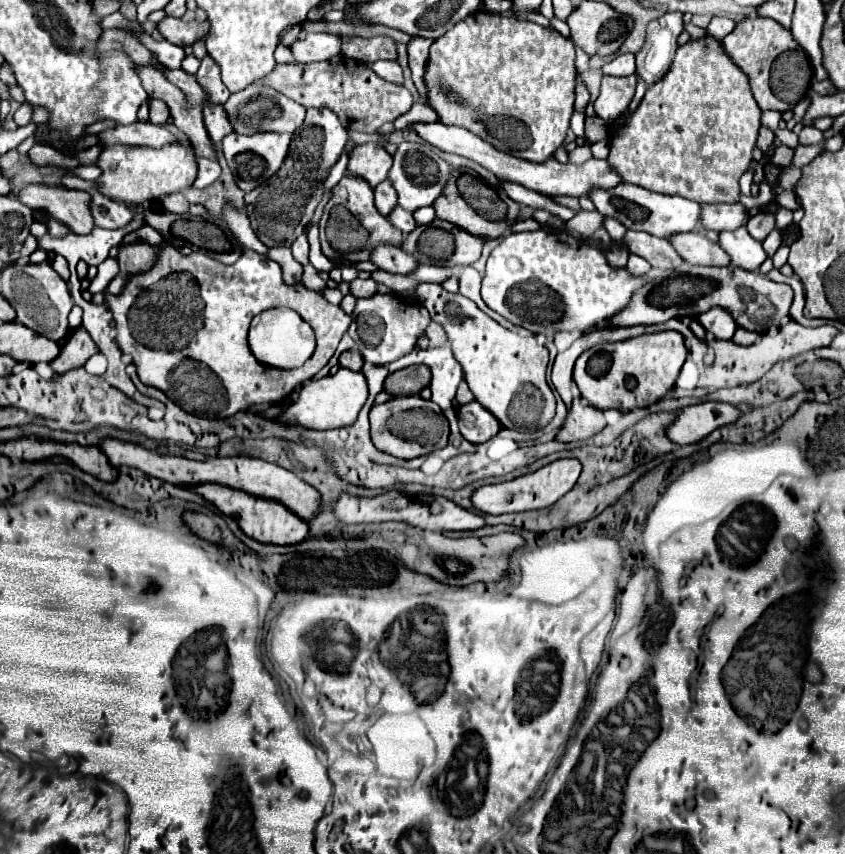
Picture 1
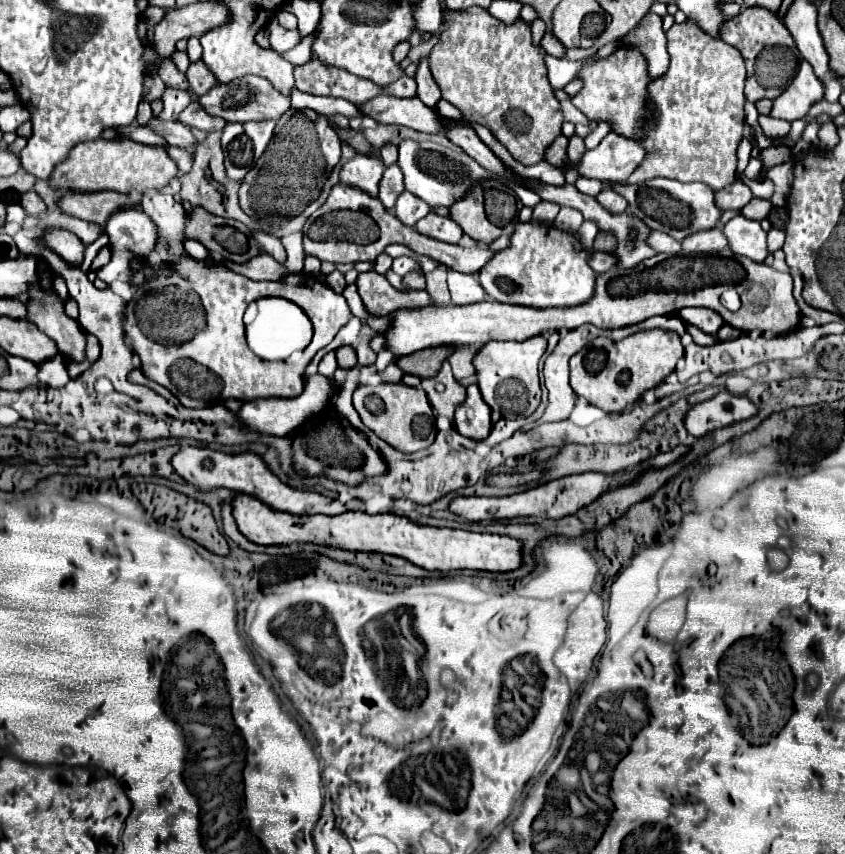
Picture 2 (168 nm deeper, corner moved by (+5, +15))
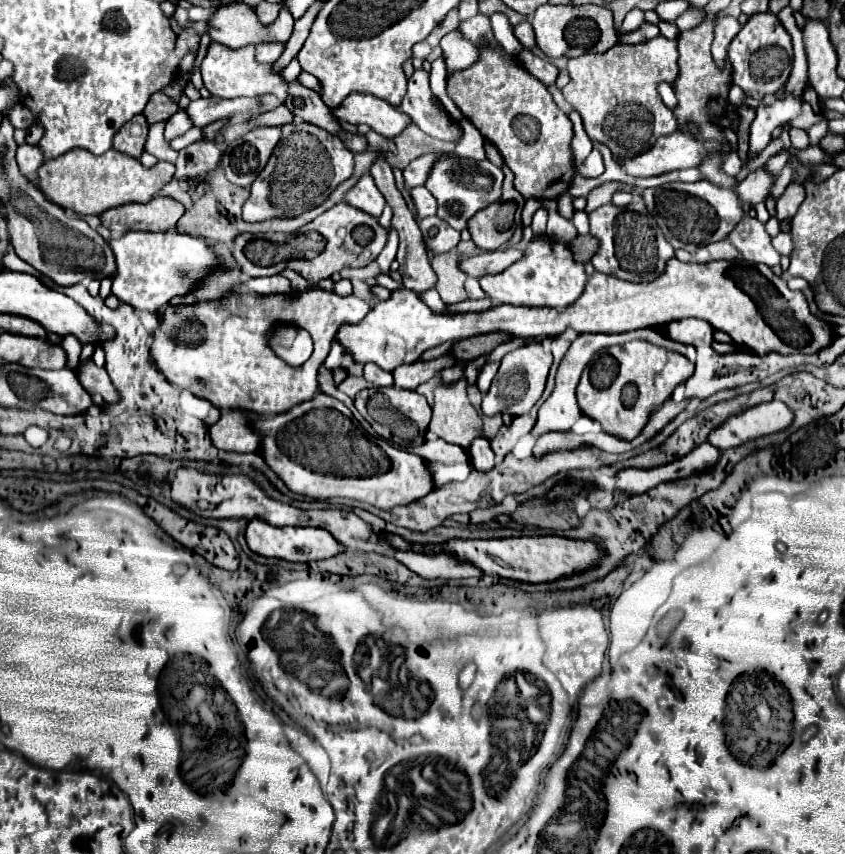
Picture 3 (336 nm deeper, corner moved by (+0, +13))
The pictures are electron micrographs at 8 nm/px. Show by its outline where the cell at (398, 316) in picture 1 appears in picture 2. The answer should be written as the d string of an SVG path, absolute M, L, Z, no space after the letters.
M374 333L364 335L364 337L362 337L360 347L356 349L356 355L358 355L358 365L360 365L360 367L368 367L376 361L377 354L368 347L368 343L370 343L370 339L372 339L372 337L374 337Z

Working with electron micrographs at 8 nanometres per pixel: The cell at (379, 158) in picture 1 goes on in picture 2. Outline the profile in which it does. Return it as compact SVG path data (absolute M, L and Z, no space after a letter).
M356 157L350 159L342 171L340 181L348 187L356 187L360 191L366 191L370 197L378 197L378 181L384 173L382 159L374 161L374 157Z

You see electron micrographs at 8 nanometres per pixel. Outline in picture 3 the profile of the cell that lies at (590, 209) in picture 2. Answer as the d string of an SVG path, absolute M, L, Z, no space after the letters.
M635 199L629 207L615 207L603 205L589 213L591 221L591 235L599 239L599 251L593 255L591 263L597 271L615 275L625 281L651 281L663 273L667 259L673 257L673 247L667 243L659 227L655 225L653 217L647 213L641 199Z

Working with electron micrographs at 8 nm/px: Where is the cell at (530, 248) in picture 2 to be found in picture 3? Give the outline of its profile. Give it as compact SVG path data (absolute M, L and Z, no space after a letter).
M537 237L529 241L519 261L515 261L511 267L507 267L497 275L481 277L479 283L481 289L487 293L487 297L491 297L495 303L563 309L575 303L575 299L579 299L587 283L587 273L585 265L573 259L573 253L565 243Z

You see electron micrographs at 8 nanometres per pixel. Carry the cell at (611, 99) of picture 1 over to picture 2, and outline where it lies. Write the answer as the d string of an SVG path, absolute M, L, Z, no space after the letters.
M618 45L618 49L602 59L596 59L592 63L584 63L582 69L576 73L576 79L582 81L582 89L572 97L572 103L576 109L580 109L590 121L606 121L614 129L630 127L634 123L634 131L614 131L628 139L644 139L652 129L648 115L646 115L646 103L648 103L648 63L644 55L632 47L632 45Z

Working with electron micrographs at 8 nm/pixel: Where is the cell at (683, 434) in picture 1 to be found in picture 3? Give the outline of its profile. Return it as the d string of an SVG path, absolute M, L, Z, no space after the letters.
M781 401L759 403L755 407L747 407L727 417L725 423L711 429L707 441L717 449L729 449L749 439L781 431L787 425L791 425L791 421L793 421L793 413L787 409L785 403Z

